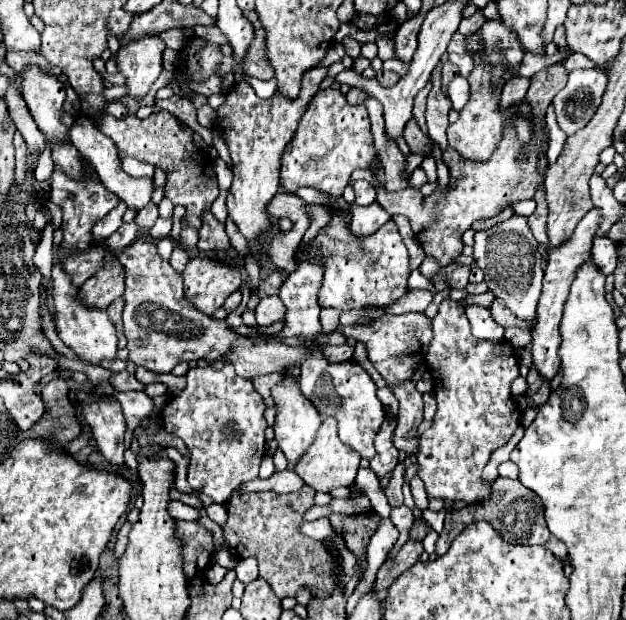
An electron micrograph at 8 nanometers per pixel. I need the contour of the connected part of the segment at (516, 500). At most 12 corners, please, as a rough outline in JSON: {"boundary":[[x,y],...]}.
{"boundary":[[498,477],[476,507],[446,515],[436,553],[474,521],[504,541],[542,545],[560,561],[566,547],[544,521],[542,499],[518,479]]}

